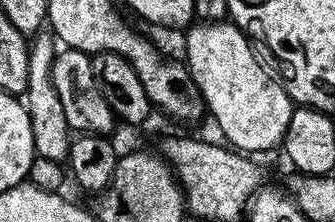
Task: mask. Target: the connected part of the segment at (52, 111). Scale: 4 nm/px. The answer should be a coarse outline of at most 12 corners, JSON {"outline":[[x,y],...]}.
{"outline":[[52,31],[32,37],[27,90],[34,153],[65,162],[71,129],[51,66]]}

